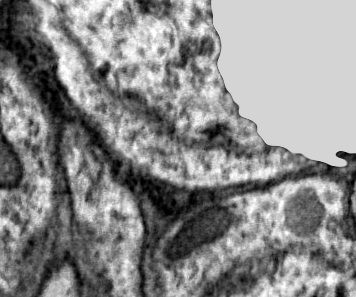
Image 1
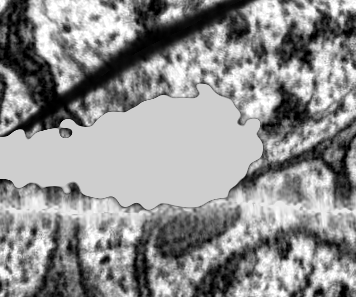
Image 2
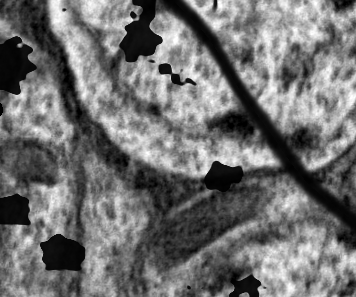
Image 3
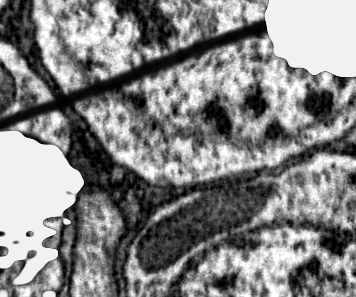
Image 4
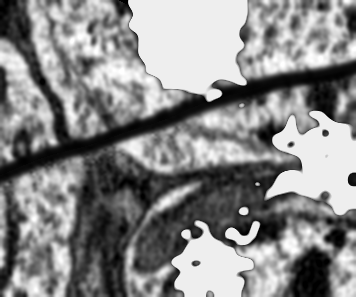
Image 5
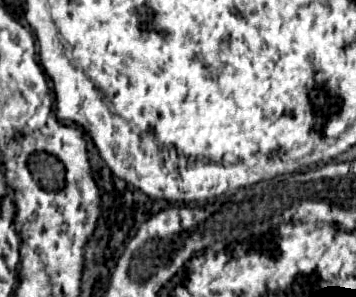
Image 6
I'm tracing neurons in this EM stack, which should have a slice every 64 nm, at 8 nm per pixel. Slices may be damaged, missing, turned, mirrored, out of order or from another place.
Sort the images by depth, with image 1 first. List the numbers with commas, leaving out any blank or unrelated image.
1, 2, 3, 4, 5, 6

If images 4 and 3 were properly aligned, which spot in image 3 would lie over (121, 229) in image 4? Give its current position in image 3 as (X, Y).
(133, 228)

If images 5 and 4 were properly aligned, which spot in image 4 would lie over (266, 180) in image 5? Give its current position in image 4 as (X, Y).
(261, 184)

